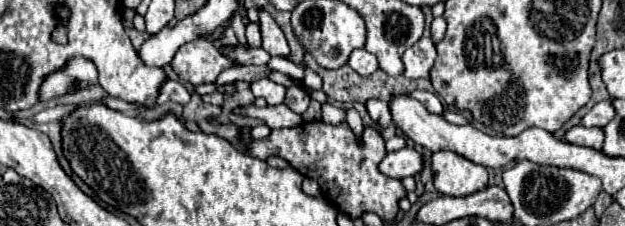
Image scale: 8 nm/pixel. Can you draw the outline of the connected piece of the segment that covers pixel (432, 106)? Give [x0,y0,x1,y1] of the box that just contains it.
[410,89,442,113]

